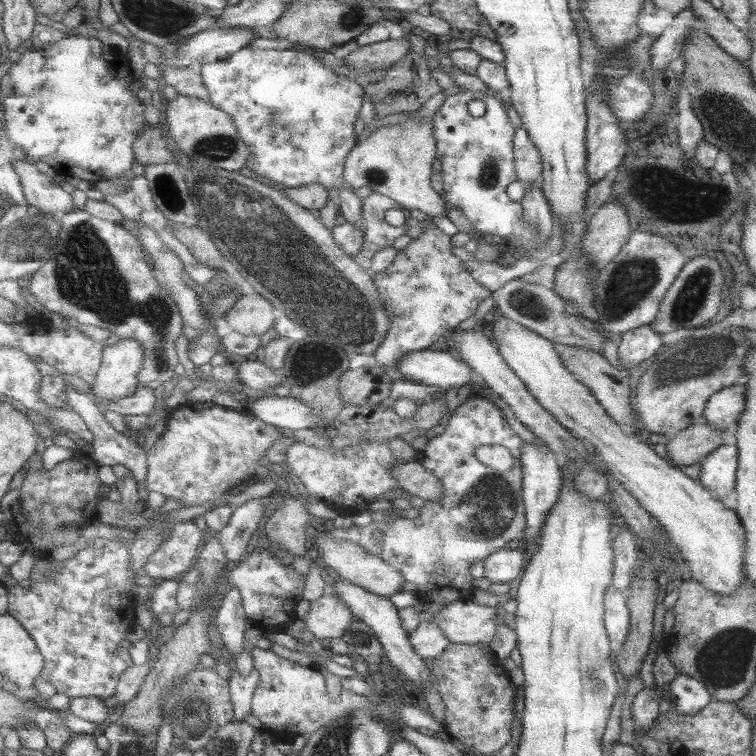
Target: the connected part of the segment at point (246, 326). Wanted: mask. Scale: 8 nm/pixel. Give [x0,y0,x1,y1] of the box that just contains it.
[227,294,277,336]

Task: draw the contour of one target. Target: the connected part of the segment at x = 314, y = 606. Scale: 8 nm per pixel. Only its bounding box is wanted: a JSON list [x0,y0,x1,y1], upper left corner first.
[305,594,355,640]

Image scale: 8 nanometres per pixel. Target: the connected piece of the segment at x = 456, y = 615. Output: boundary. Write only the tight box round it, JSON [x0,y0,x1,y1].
[433,600,499,646]

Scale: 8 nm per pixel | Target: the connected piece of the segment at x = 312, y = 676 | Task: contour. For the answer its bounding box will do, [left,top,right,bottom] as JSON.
[253,648,375,742]

